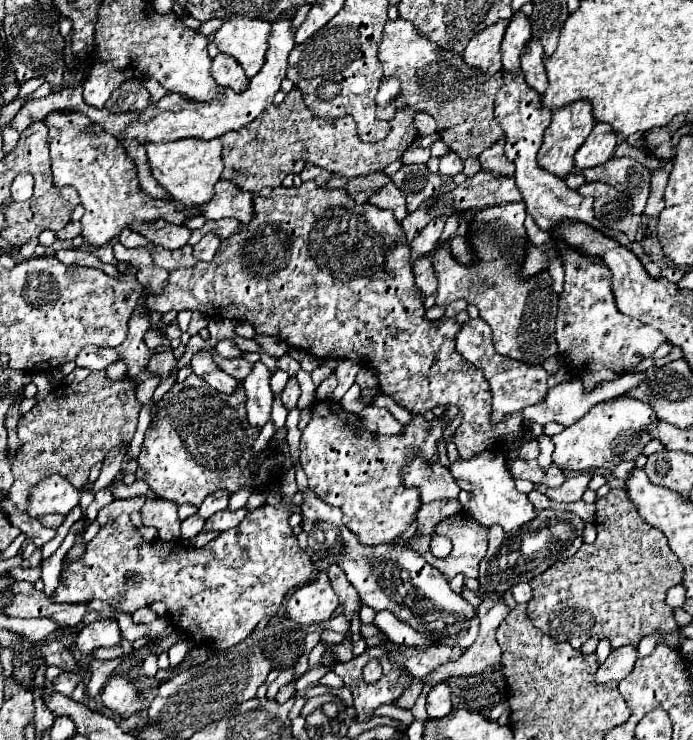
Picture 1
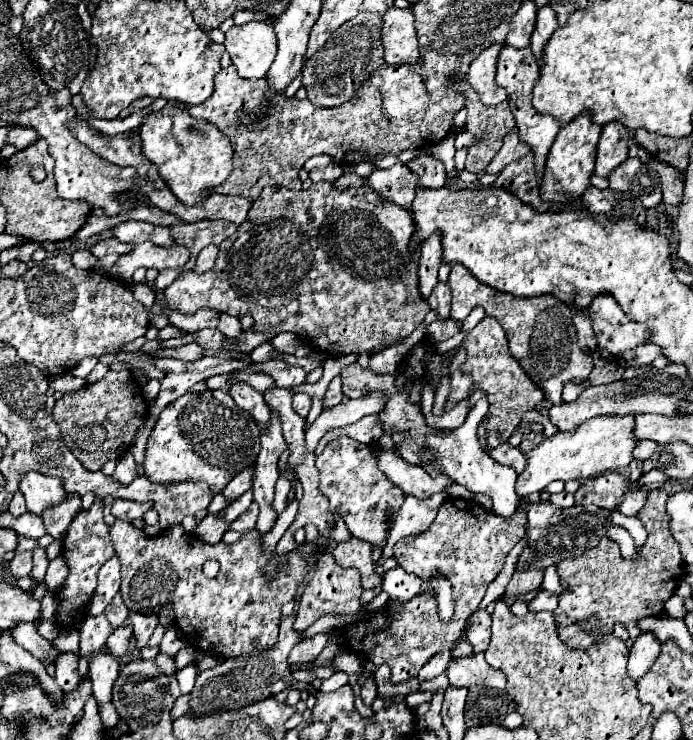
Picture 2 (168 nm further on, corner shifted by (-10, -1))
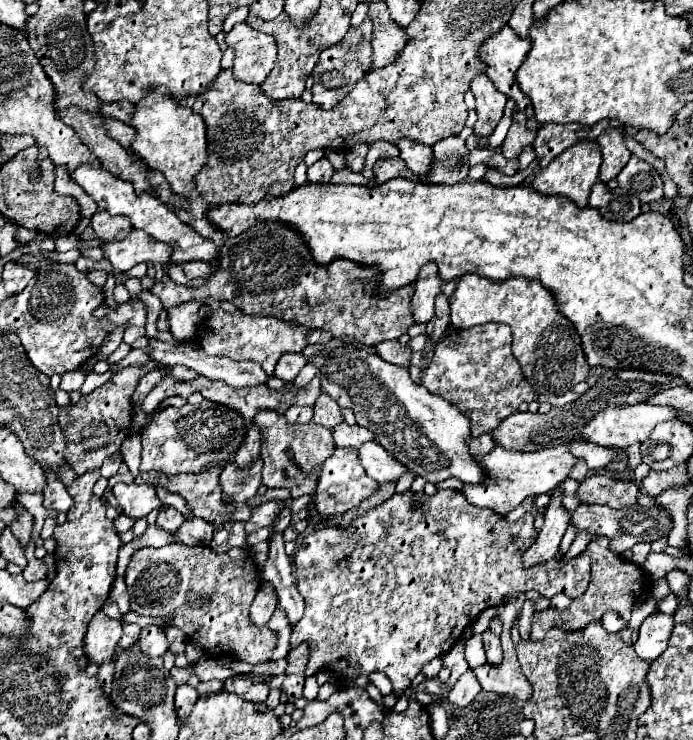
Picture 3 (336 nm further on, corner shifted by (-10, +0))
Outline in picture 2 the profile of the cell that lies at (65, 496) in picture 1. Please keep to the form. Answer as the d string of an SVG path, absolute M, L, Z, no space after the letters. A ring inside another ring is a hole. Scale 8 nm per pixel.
M28 473L22 481L22 493L26 497L26 507L34 515L42 515L44 509L66 501L68 493L64 481L58 477L46 477L42 473Z

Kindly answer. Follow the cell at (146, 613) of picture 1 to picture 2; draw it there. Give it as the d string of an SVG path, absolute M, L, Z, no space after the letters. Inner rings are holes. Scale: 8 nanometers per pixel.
M130 613L130 619L132 619L132 627L134 627L134 635L138 637L138 649L146 647L154 627L158 625L158 617L154 613L150 615L144 615L144 613Z

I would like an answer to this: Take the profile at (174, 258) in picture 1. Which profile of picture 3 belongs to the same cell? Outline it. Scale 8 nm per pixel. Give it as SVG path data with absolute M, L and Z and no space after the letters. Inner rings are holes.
M136 228L124 240L104 242L102 250L104 250L104 258L110 260L112 266L116 270L120 270L120 272L128 272L132 266L136 266L140 262L146 262L146 264L164 264L164 262L170 260L170 254L172 254L172 250L168 250L168 246L164 246L164 242L158 242L150 234L146 234L144 230L136 230Z

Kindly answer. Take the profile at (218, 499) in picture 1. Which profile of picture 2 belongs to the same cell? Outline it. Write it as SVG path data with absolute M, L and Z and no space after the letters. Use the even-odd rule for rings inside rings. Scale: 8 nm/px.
M248 467L248 471L242 471L240 475L236 475L236 477L228 483L228 487L224 489L226 501L236 501L246 489L250 489L250 485L252 485L252 475L254 475L254 469L252 469L252 467Z

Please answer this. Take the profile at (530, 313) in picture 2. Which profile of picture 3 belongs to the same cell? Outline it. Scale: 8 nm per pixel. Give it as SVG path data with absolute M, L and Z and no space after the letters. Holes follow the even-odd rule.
M466 274L450 296L450 322L454 328L472 328L488 322L508 324L514 334L512 352L536 394L562 396L588 378L590 366L584 360L576 328L564 320L554 302L554 294L540 280L508 278L504 282L492 282L478 274Z

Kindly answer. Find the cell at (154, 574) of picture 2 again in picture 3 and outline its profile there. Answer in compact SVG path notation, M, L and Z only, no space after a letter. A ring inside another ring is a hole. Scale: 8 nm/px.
M184 544L142 548L132 556L124 578L130 592L130 610L166 620L168 626L180 628L210 654L260 664L268 662L276 648L276 634L266 626L256 626L248 616L260 588L260 574L252 554L244 548L230 548L224 554L216 554L208 546Z

